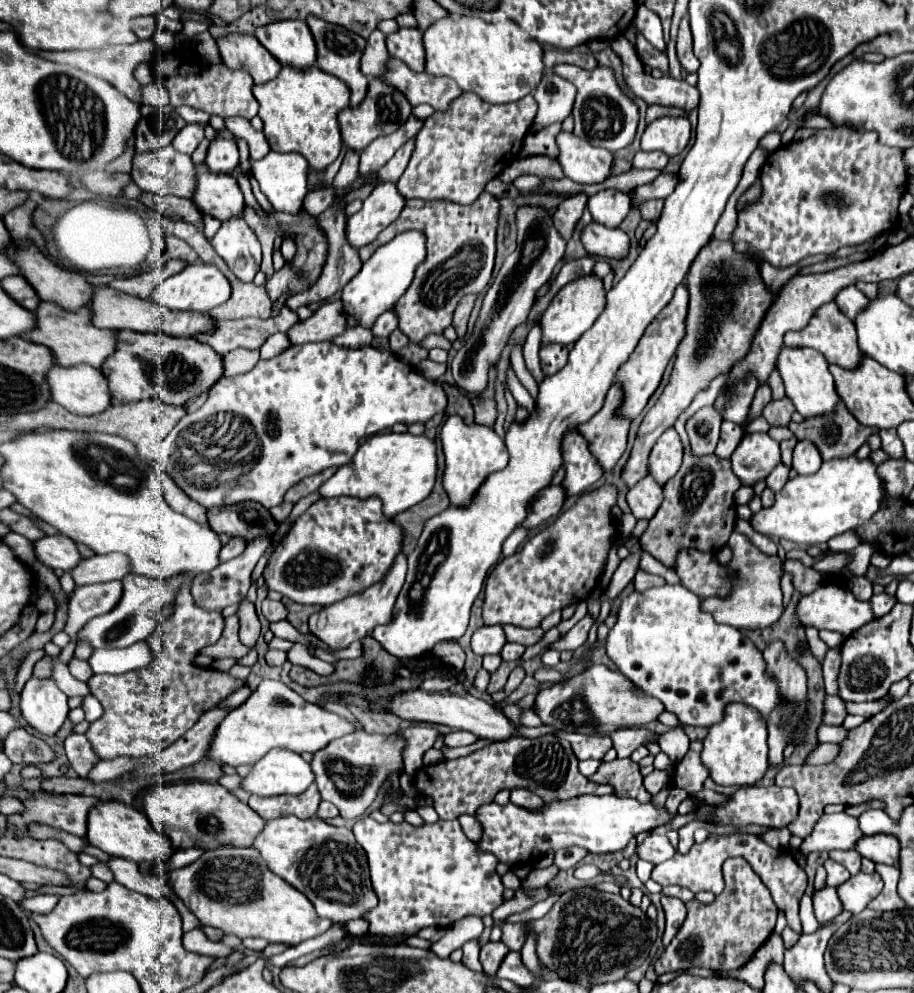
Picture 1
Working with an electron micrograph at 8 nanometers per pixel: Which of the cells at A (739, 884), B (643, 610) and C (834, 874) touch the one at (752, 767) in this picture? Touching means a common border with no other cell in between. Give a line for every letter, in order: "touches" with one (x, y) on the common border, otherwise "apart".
A: apart
B: touches (745, 705)
C: apart

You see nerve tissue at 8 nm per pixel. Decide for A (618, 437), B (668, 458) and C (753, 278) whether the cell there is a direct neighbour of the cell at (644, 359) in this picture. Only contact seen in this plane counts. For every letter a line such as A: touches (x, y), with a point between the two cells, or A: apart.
A: touches (620, 403)
B: apart
C: touches (686, 320)

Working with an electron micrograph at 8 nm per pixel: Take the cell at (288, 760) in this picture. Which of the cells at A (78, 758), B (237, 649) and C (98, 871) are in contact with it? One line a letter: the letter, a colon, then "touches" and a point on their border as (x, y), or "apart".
A: apart
B: apart
C: apart

